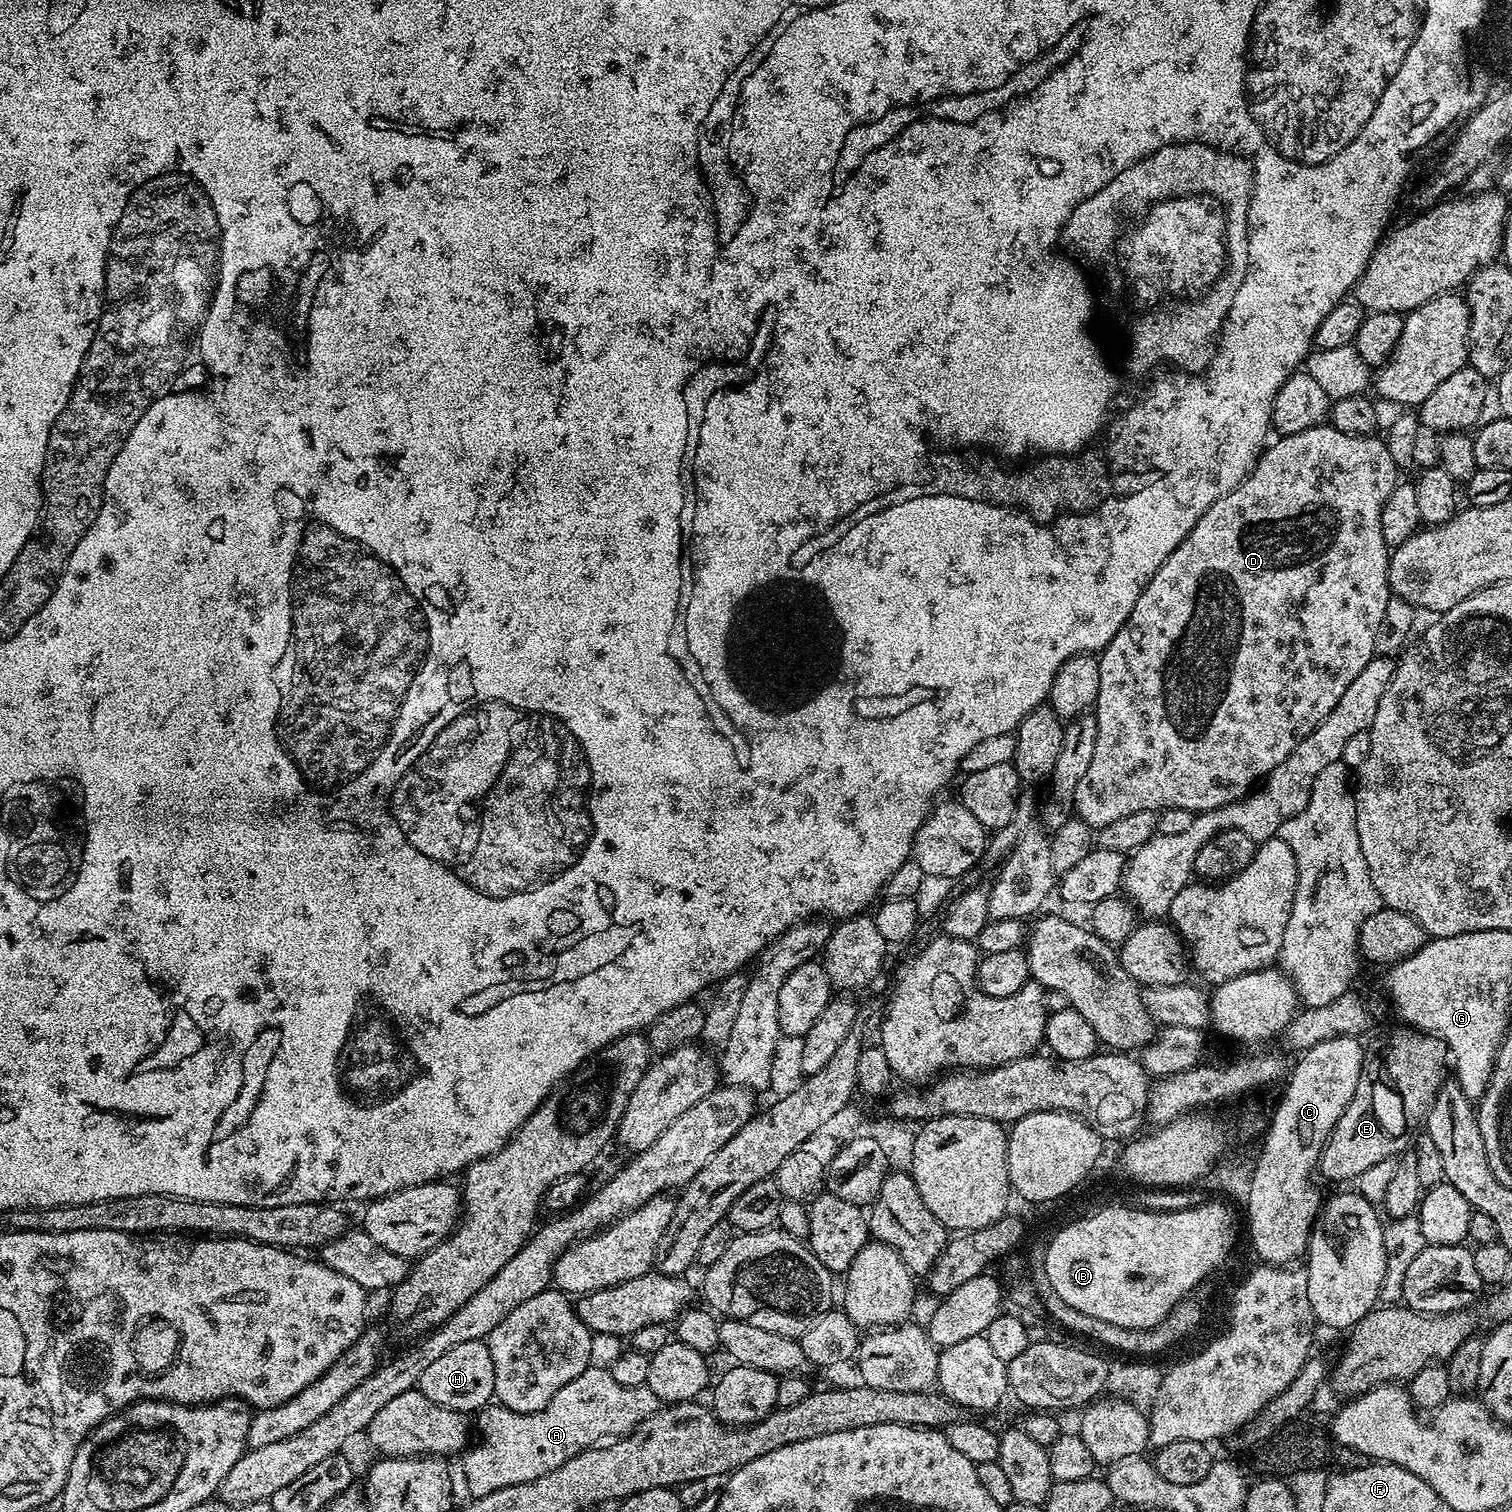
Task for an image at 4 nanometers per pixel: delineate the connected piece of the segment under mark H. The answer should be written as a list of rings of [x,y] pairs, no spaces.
[[[475,1340],[448,1348],[446,1354],[442,1354],[442,1358],[430,1362],[430,1366],[422,1370],[418,1390],[423,1396],[430,1398],[430,1402],[465,1414],[476,1414],[489,1407],[493,1403],[496,1391],[494,1358],[490,1358],[487,1343],[484,1340]]]

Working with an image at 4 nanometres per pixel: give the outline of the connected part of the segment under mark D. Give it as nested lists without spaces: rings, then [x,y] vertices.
[[[1331,426],[1302,430],[1298,434],[1280,436],[1276,438],[1276,441],[1274,440],[1260,453],[1260,459],[1252,467],[1251,474],[1233,492],[1218,498],[1218,502],[1214,502],[1214,506],[1210,506],[1210,510],[1206,510],[1206,514],[1202,514],[1202,518],[1198,518],[1194,530],[1190,530],[1190,534],[1186,534],[1186,538],[1176,547],[1174,554],[1170,554],[1170,558],[1166,558],[1166,562],[1162,562],[1158,574],[1154,574],[1154,578],[1150,578],[1146,590],[1142,590],[1138,602],[1134,602],[1134,610],[1130,610],[1130,618],[1126,618],[1122,630],[1118,630],[1118,634],[1114,634],[1112,641],[1099,653],[1098,698],[1094,705],[1094,715],[1098,722],[1098,739],[1094,742],[1094,759],[1090,761],[1090,767],[1086,770],[1082,782],[1078,782],[1078,790],[1074,790],[1074,798],[1072,799],[1075,815],[1079,819],[1085,820],[1093,830],[1099,830],[1112,822],[1118,822],[1118,818],[1126,818],[1126,814],[1138,814],[1138,810],[1156,812],[1165,808],[1181,808],[1195,814],[1214,810],[1218,806],[1226,806],[1230,802],[1247,796],[1253,788],[1263,781],[1265,776],[1274,770],[1274,766],[1278,766],[1278,762],[1286,762],[1286,758],[1290,758],[1294,746],[1298,746],[1298,742],[1302,738],[1309,736],[1328,717],[1330,710],[1334,710],[1334,706],[1338,706],[1342,693],[1350,687],[1350,682],[1354,682],[1354,678],[1358,678],[1358,674],[1362,674],[1366,662],[1370,662],[1372,657],[1377,655],[1378,625],[1382,622],[1382,614],[1386,614],[1386,602],[1390,598],[1388,586],[1390,550],[1382,538],[1382,506],[1386,506],[1386,498],[1390,498],[1390,490],[1394,490],[1394,486],[1398,482],[1398,476],[1396,476],[1398,469],[1394,458],[1390,458],[1390,450],[1386,450],[1383,439],[1379,435],[1355,436]]]

